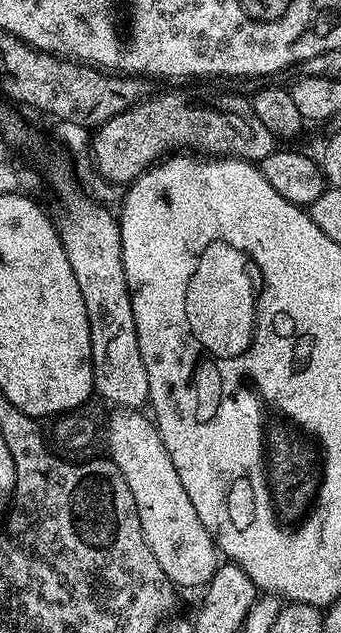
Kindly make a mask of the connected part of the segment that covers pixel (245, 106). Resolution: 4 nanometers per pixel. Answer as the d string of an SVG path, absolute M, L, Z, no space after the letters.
M170 89L167 93L147 96L134 105L128 106L120 115L112 115L103 125L93 130L89 152L94 152L94 165L106 181L121 187L129 186L141 173L158 164L167 155L179 151L193 151L198 155L212 157L239 157L242 161L260 163L276 147L276 138L256 115L251 98L238 93L221 93L218 89Z

